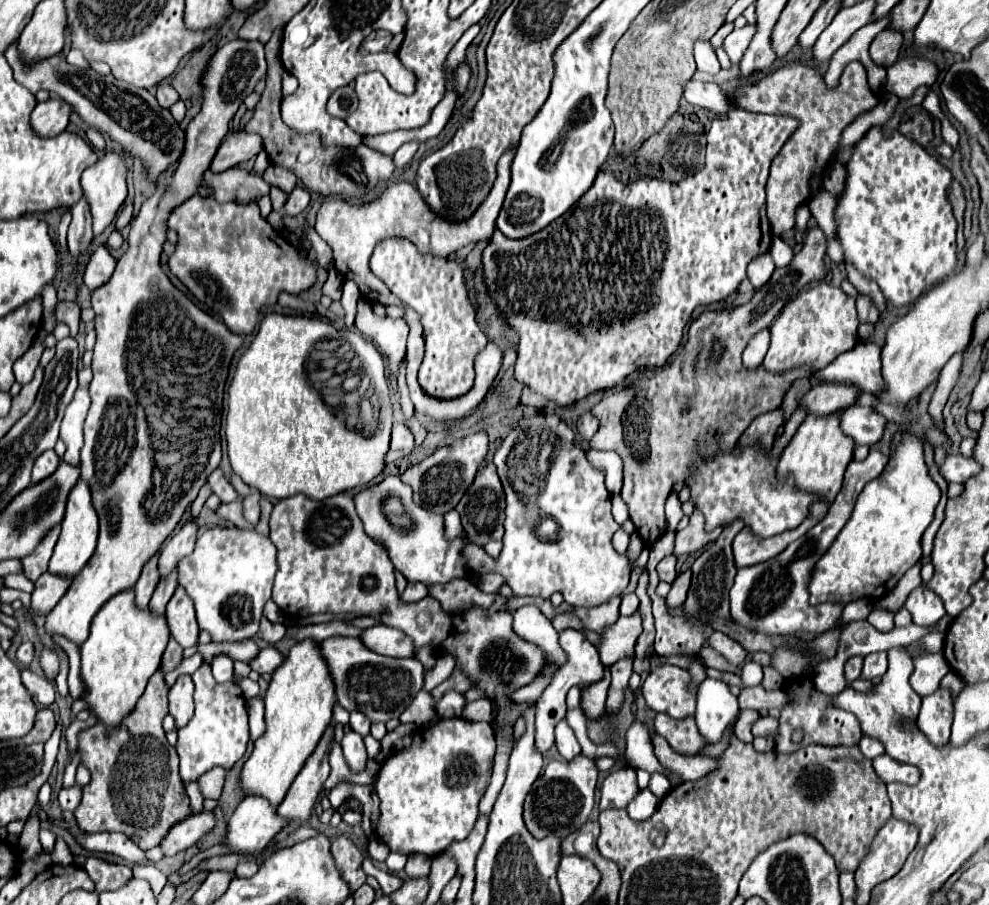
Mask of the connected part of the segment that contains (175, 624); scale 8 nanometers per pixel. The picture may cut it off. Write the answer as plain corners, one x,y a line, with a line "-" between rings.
177,586
173,598
169,600
165,618
167,618
167,624
171,628
171,636
183,648
189,648
197,642
199,626
195,622
195,608
191,606
191,598
183,590
183,586

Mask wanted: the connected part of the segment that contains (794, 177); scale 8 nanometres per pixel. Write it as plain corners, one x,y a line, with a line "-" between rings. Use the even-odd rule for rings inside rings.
787,62
785,66
777,68
775,72
767,74
761,82
753,84
753,86
745,86
741,90
735,92
735,98
739,98
739,108
745,108
749,112
763,112
763,114
785,114
795,118
801,124
801,136
793,136
789,138
781,152
773,158
769,171
769,180
767,180
767,218
771,222
771,228
775,234
783,234
787,230
791,230
795,226
795,208
805,204
809,200
809,180
813,174
821,174
827,166
827,162
833,156
833,150
837,146
839,134
841,130
861,112
871,110
879,98
871,92
869,84
867,84
867,70
861,62
851,62
845,66
845,72
841,74
841,84
839,88
831,90
825,86
823,76
805,64
797,64
797,62

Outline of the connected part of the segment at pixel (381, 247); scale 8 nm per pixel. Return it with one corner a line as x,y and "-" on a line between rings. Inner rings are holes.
387,238
377,244
371,256
371,270
403,304
411,306
423,322
425,358
419,368
419,384
439,398
465,394
475,380
475,356
485,348
488,339
476,322
474,306
467,300
461,264
453,264
447,258
423,256
405,238

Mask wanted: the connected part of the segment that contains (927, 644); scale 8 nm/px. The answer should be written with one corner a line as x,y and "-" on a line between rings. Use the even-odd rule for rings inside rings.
933,632
933,634
923,636
917,644
911,644
907,650
909,650
909,654
913,654
913,652
915,652
915,646
923,646
925,650
941,652
941,650
943,650
943,638
945,638
945,634
941,634
941,632

